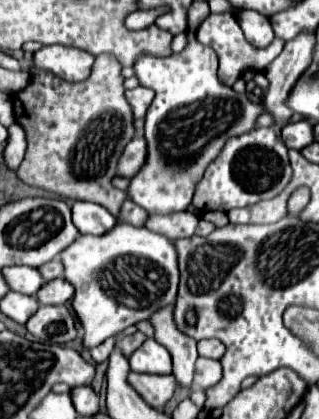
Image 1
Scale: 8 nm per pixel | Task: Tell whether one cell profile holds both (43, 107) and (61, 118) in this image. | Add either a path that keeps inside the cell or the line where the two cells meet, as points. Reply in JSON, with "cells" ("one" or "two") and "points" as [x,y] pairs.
{"cells":"one","points":[[50,116]]}

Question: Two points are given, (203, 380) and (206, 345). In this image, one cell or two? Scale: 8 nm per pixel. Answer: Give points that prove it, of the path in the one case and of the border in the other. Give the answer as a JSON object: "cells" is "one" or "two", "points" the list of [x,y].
{"cells":"two","points":[[200,357],[222,361]]}

